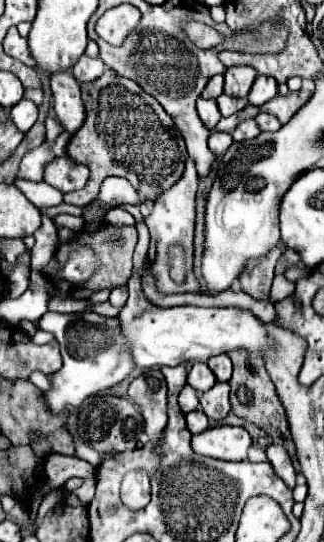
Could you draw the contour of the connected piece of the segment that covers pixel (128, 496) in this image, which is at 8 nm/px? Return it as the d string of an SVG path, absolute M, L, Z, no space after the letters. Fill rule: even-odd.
M130 471L122 481L122 503L130 509L142 509L150 503L150 479L146 471Z

